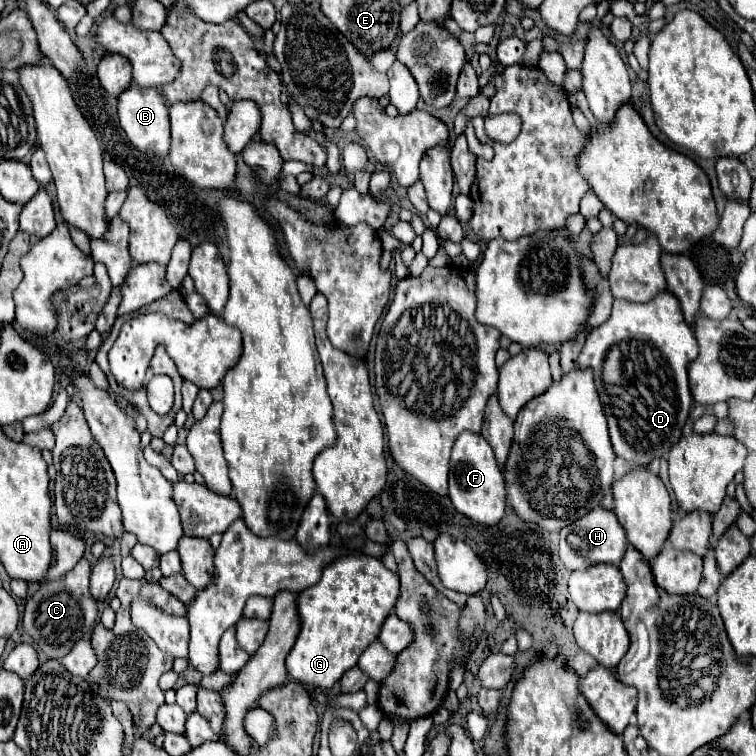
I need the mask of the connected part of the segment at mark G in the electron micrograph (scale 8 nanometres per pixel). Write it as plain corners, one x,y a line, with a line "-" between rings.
361,551
343,553
333,559
323,569
321,581
305,589
297,599
299,635
287,655
287,671
291,679
311,687
331,689
347,669
357,665
359,655
369,643
377,639
397,595
399,577
389,571
381,559

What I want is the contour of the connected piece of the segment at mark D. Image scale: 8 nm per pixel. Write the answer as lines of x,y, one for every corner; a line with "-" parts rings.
659,291
647,303
615,299
609,321
587,335
577,367
591,367
595,373
617,457
649,465
681,439
691,407
687,365
693,357
697,357
697,341
671,291

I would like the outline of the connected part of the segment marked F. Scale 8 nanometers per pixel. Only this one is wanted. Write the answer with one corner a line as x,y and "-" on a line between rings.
465,431
455,439
449,461
449,497
459,513
469,517
475,525
495,525
505,513
505,485
503,473
497,465
495,453
483,435

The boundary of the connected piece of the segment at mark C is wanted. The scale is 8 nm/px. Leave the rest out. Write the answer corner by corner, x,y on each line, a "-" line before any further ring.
87,559
77,561
77,565
61,577
61,581
45,583
35,591
25,605
23,613
23,629
31,635
37,651
41,651
47,659
63,659
77,641
85,639
91,633
91,625
95,625
99,607
89,595
89,575
91,565

